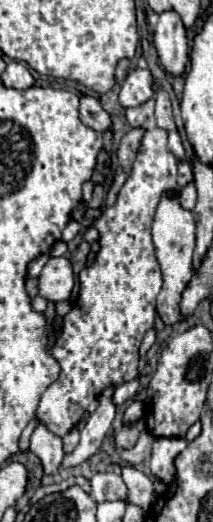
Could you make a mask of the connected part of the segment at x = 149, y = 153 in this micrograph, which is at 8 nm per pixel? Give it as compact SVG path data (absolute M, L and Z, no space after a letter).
M152 129L146 131L138 155L134 159L132 171L124 183L124 187L118 193L118 199L112 207L106 207L98 219L94 219L92 227L98 229L98 245L100 251L96 253L96 259L90 267L84 267L78 275L80 291L74 307L70 313L62 317L62 335L56 339L54 347L50 349L52 357L60 363L60 377L44 391L40 405L36 409L36 417L42 425L48 427L58 437L64 437L86 413L88 405L100 397L102 389L108 389L110 385L122 385L126 381L132 381L138 377L138 347L142 343L144 333L154 325L156 319L156 297L162 287L162 273L158 267L158 261L154 257L154 245L152 245L152 219L156 213L156 207L164 195L172 197L178 193L176 185L176 157L170 153L166 145L168 133L164 129Z

